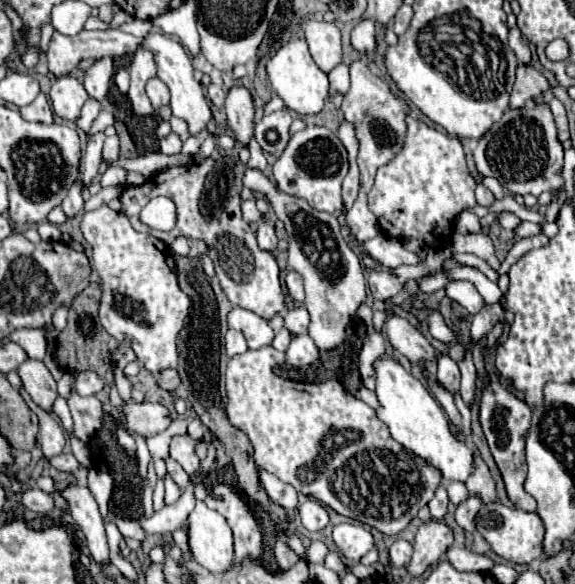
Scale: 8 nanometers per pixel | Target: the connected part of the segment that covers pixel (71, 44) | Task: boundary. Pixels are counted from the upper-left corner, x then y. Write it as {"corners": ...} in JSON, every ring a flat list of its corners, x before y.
{"corners":[[109,29,109,31,81,31,75,37,69,37,69,35,63,35,63,33,55,31,51,41,49,41,49,49,47,49,45,57,47,57,49,71,53,75,61,77,61,75,71,73,77,67,77,63,81,59,85,59,85,57,123,57,123,55,133,55,139,49,141,43,143,43,141,37,135,37,135,35,117,31,117,29]]}

